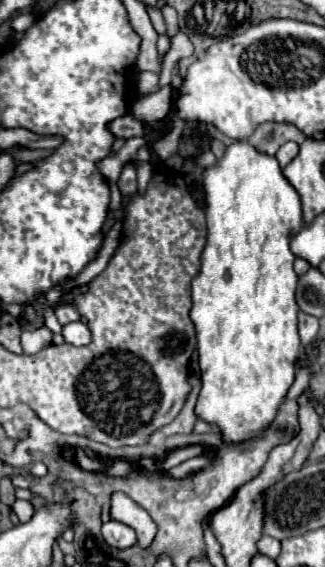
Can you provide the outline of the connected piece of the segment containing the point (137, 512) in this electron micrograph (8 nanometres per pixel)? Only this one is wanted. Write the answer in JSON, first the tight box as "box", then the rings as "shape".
{"box":[110,492,158,548],"shape":[[[116,492],[110,498],[110,514],[114,520],[130,526],[136,530],[138,536],[138,546],[148,548],[158,532],[158,526],[150,518],[146,510],[142,510],[134,500],[130,500],[126,494]]]}

